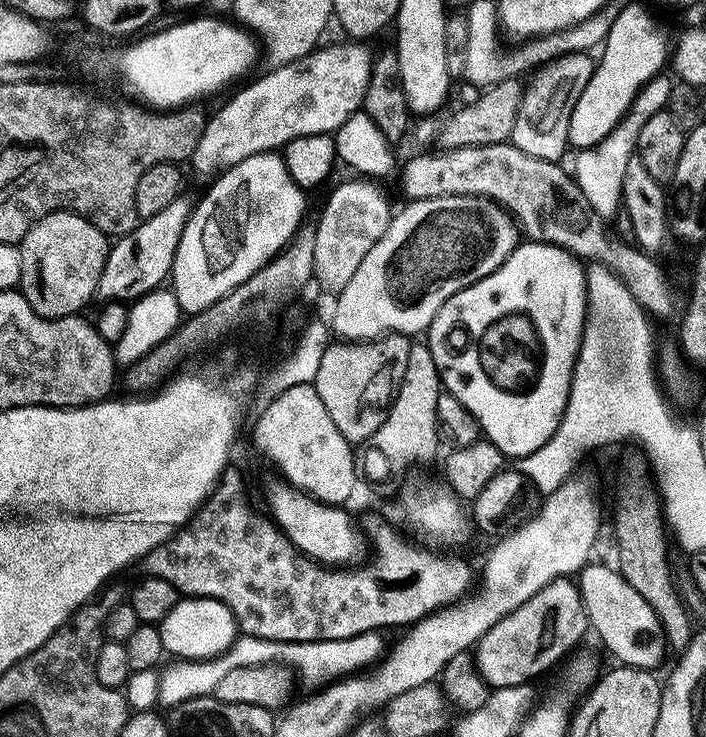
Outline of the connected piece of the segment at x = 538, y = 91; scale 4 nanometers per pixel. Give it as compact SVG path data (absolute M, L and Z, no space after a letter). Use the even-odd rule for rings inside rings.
M587 52L563 55L540 70L542 72L537 74L532 86L530 84L525 89L524 101L516 115L514 134L510 138L514 147L532 158L541 159L542 162L560 164L564 160L563 156L570 152L570 122L574 118L574 106L578 106L578 98L582 98L586 86L590 86L590 78L594 78L596 73L597 61L591 58Z

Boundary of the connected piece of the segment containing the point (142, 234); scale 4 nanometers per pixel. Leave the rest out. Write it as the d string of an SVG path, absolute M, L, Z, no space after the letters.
M182 198L176 200L174 206L162 210L158 218L141 222L129 236L119 237L111 245L98 293L101 301L109 305L135 302L169 283L167 280L170 280L172 267L176 265L176 255L178 246L182 242L182 234L194 211L193 205L185 202L186 200Z

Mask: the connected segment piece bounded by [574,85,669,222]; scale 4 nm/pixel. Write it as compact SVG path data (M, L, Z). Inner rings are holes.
M648 85L640 92L632 109L628 111L628 115L619 126L611 132L610 138L604 139L596 148L583 149L577 155L579 158L576 170L574 169L576 183L583 194L585 205L602 222L615 221L621 215L626 171L629 162L635 159L643 127L650 122L650 118L663 111L669 103L667 91L655 92L654 89L653 85Z

